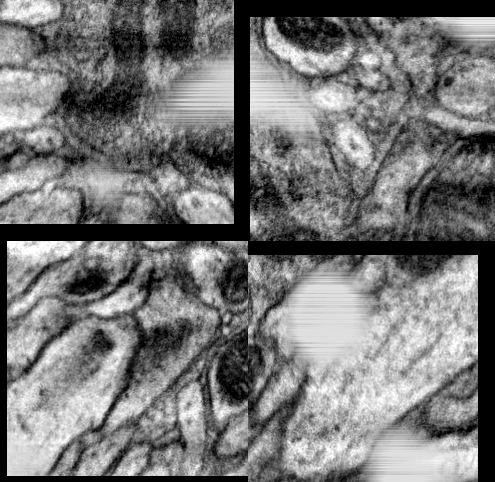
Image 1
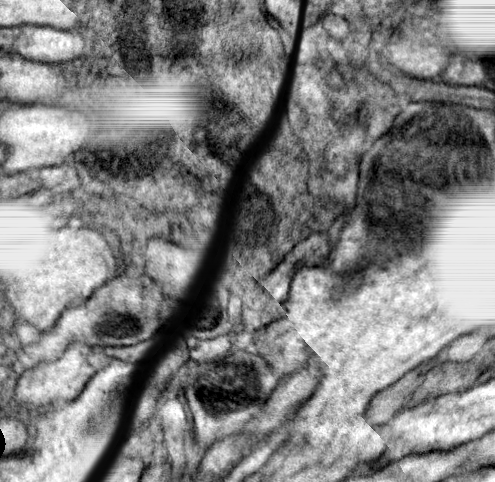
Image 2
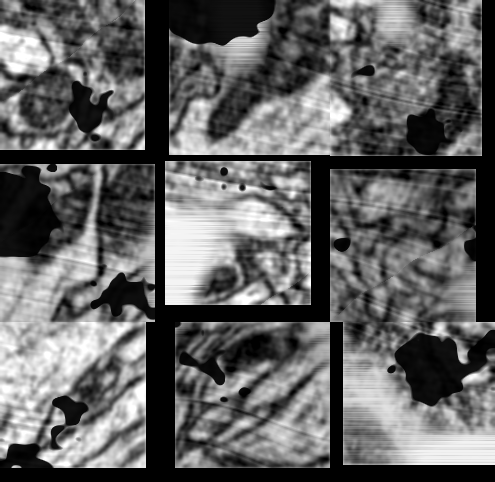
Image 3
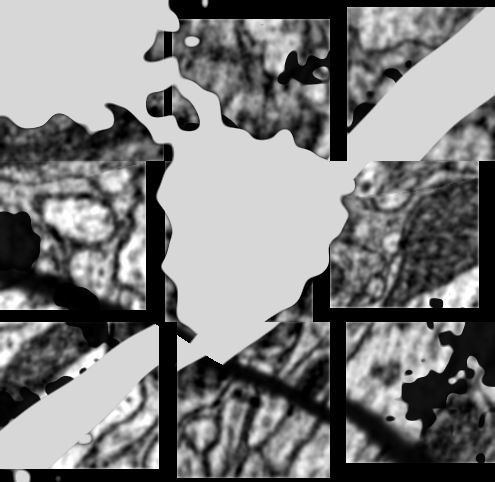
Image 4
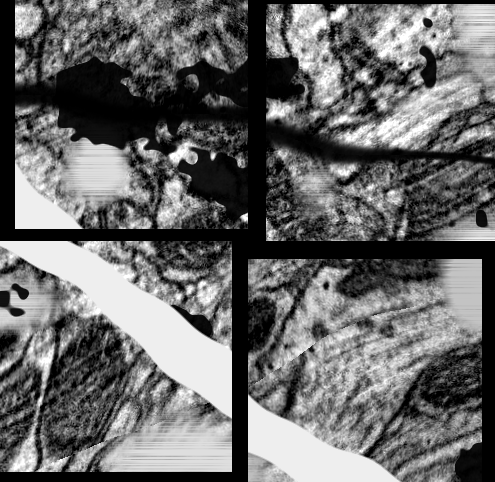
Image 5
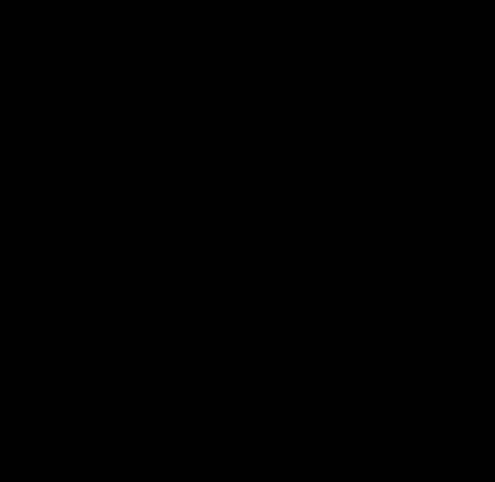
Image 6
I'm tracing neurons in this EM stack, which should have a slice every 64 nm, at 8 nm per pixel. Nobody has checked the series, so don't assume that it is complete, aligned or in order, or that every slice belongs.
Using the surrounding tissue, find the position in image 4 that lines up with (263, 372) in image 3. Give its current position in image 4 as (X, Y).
(290, 412)

